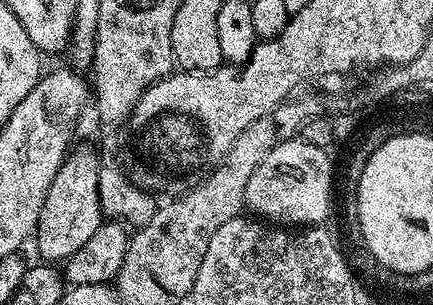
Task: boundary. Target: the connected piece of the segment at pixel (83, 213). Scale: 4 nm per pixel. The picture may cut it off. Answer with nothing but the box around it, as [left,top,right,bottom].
[38,148,104,262]

